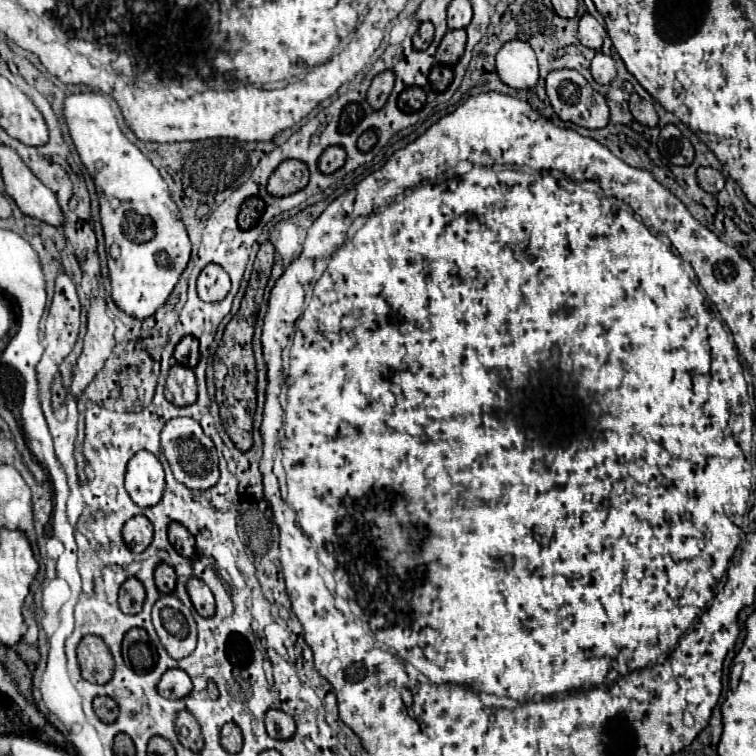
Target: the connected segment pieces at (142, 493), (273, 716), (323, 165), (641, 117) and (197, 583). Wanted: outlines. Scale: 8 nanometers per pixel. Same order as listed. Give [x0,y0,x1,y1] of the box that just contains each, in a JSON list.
[[125,450,165,508],[265,710,295,740],[319,146,345,174],[629,94,659,126],[187,578,215,616]]

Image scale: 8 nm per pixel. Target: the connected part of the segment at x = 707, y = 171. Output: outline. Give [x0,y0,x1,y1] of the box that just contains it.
[697,168,725,192]

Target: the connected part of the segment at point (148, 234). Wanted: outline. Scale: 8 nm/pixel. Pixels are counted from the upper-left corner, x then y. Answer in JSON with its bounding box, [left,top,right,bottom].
[63,92,191,318]

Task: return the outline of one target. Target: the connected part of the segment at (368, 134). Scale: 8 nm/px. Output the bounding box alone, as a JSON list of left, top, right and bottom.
[357,130,377,152]

